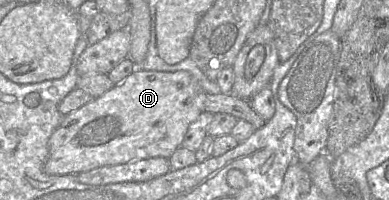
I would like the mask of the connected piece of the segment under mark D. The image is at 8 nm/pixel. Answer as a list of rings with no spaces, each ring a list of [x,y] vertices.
[[[136,68],[124,81],[114,85],[103,95],[64,116],[62,123],[52,133],[49,139],[49,155],[44,164],[43,170],[48,175],[77,175],[81,172],[90,171],[102,166],[125,164],[132,161],[154,157],[169,158],[176,151],[176,149],[181,147],[189,125],[203,112],[204,94],[208,93],[202,90],[199,82],[187,71],[180,70],[175,72],[164,72]]]

